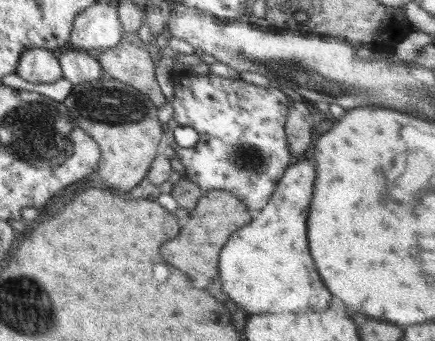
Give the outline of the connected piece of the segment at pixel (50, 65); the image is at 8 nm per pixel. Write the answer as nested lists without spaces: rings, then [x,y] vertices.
[[[36,47],[22,53],[16,73],[33,83],[51,83],[63,77],[57,53]]]

